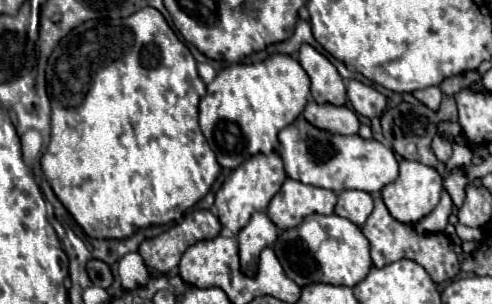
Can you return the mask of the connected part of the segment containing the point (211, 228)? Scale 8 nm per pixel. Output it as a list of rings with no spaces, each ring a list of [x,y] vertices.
[[[195,209],[187,213],[185,219],[173,225],[169,231],[143,241],[139,247],[139,255],[153,273],[169,275],[177,267],[187,247],[203,239],[213,239],[219,235],[219,231],[221,223],[213,211]]]

